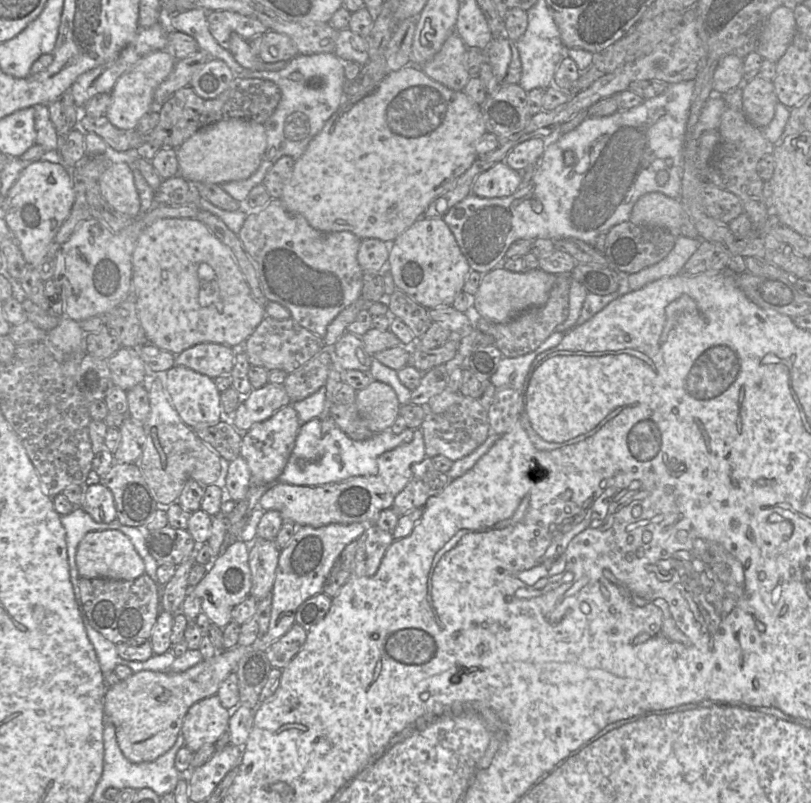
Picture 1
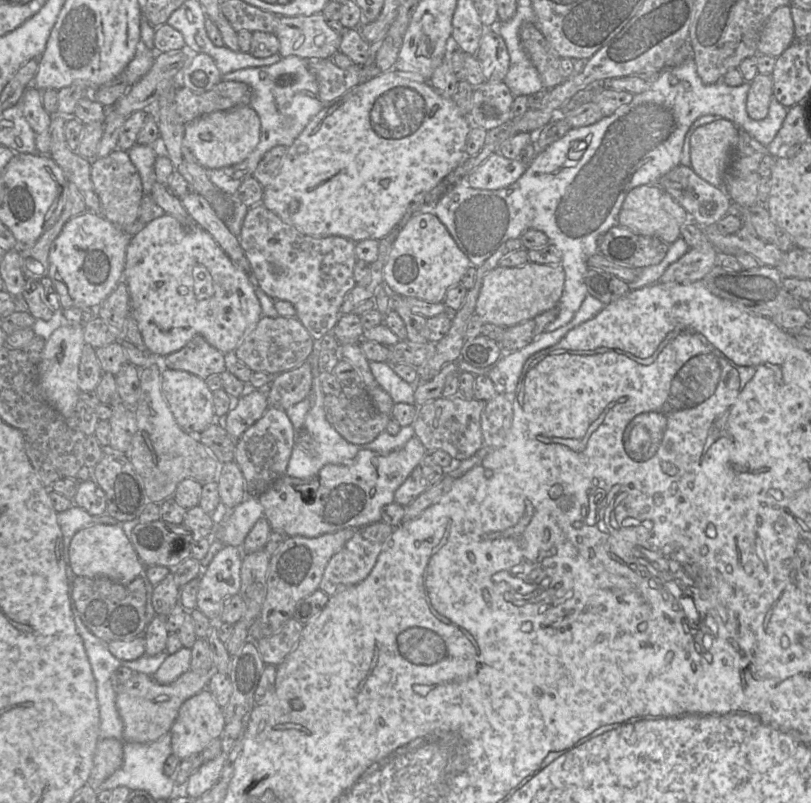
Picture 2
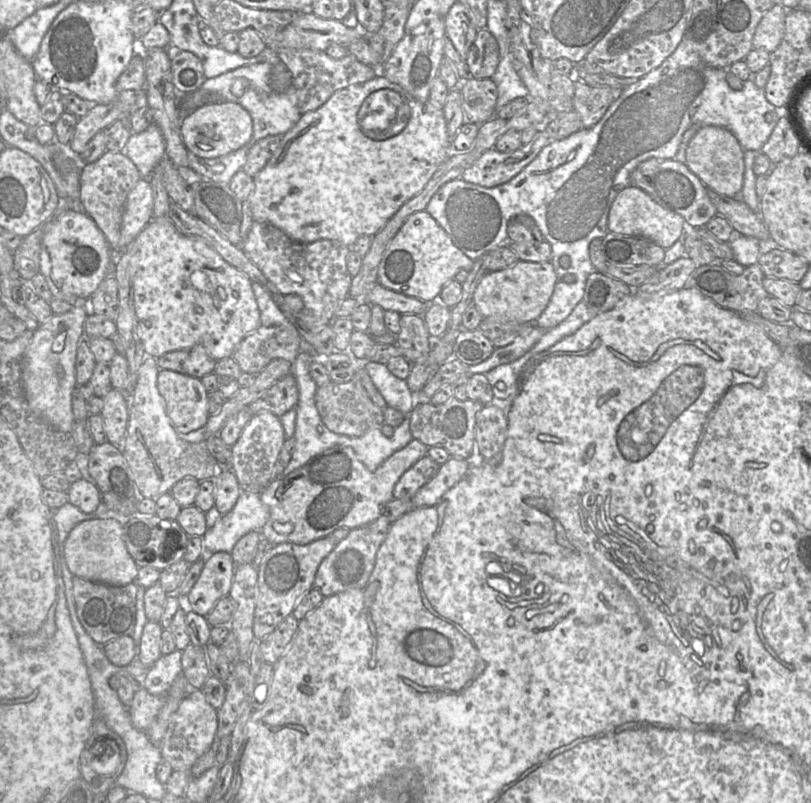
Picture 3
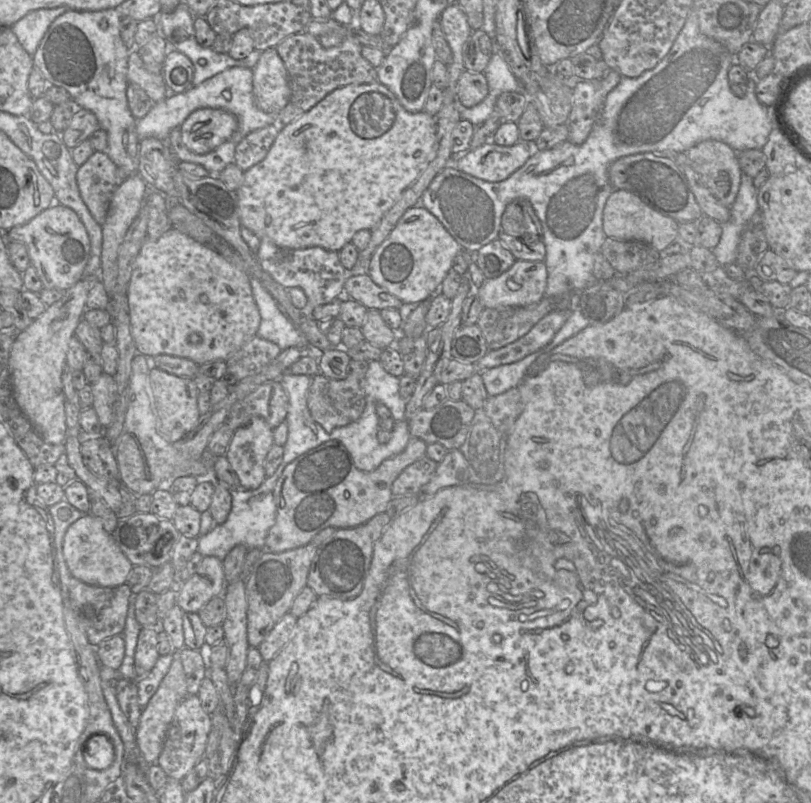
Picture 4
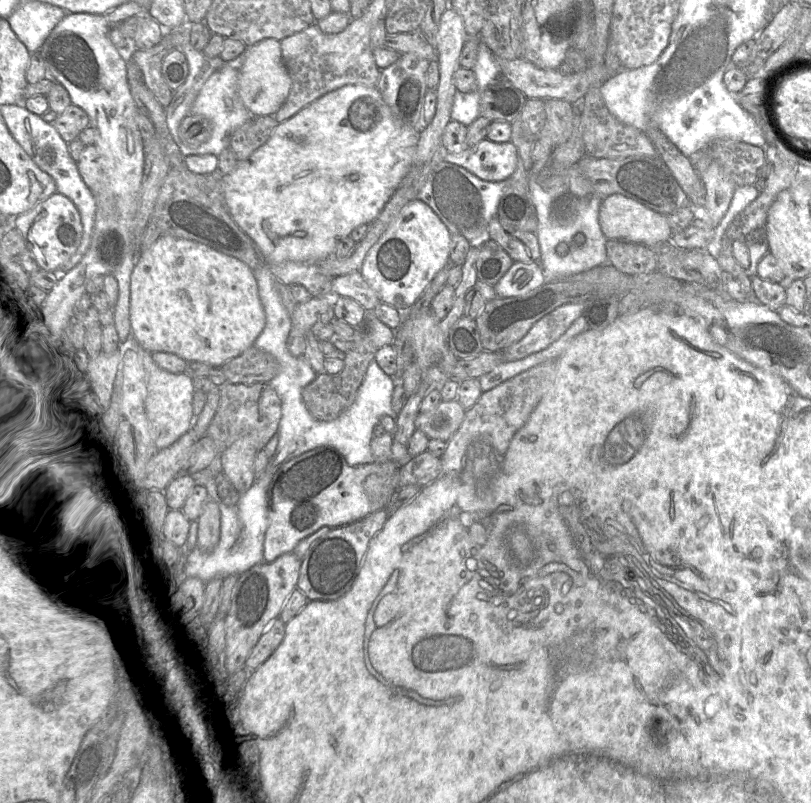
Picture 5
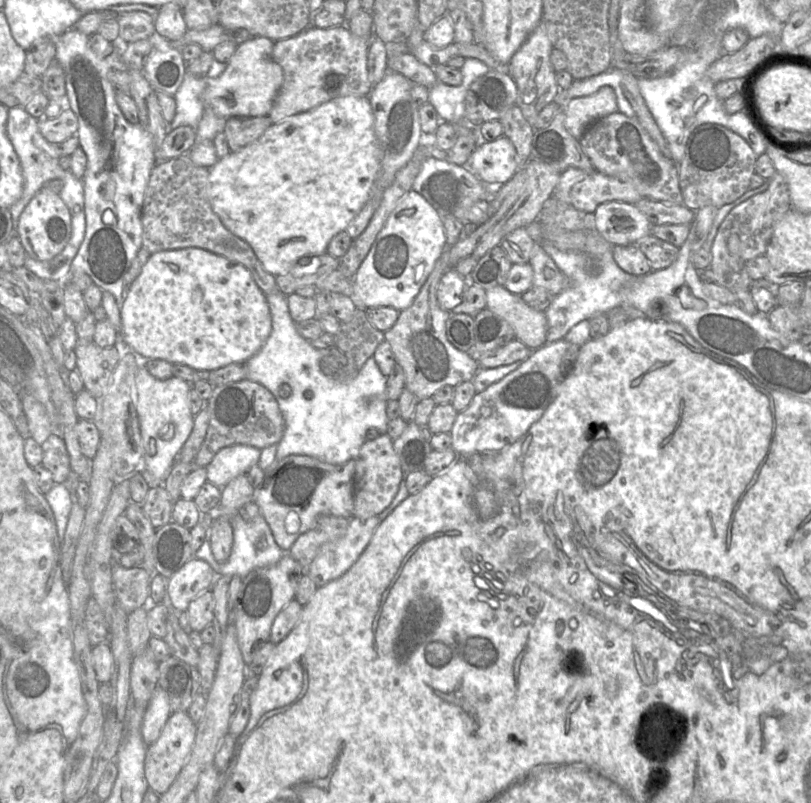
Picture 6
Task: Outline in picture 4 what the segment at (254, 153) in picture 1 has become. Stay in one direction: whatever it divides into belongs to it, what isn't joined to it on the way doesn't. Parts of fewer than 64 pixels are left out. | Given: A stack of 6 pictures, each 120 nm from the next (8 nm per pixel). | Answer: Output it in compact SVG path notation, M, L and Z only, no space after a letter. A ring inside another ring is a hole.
M220 108L193 111L180 126L185 146L197 154L206 154L227 141L237 130L234 114Z

